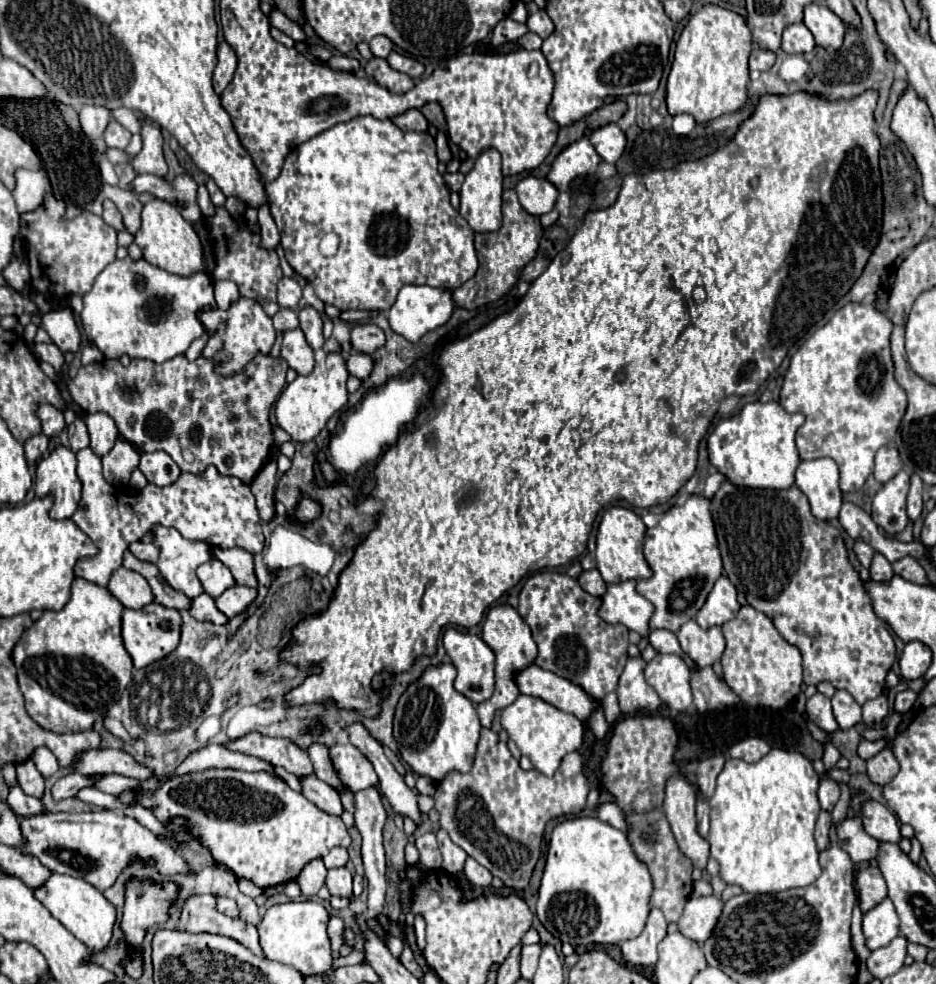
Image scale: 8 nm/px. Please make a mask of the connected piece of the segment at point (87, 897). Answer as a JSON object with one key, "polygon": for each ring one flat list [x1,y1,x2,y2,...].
{"polygon":[[51,872,47,882,39,888,33,888,35,898,85,946,93,950,103,950,111,940,113,924,115,924,115,908,107,902,107,898,85,880,75,876,63,876,59,872]]}

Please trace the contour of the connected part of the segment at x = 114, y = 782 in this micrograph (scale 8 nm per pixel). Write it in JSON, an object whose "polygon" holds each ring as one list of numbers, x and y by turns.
{"polygon":[[103,774,103,776,95,778,95,788,101,790,101,792,107,792,107,794,113,794,113,796,127,792,133,786,137,786,137,780,125,778,125,776,119,776,119,774]]}

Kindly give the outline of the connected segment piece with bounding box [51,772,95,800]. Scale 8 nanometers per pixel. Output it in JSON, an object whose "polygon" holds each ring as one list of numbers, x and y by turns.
{"polygon":[[71,772,63,778,59,778,53,788,51,788,51,796,53,800,63,800,63,798,71,798,77,794,77,790,85,788,85,786,93,786,93,778,95,776,83,776,77,772]]}

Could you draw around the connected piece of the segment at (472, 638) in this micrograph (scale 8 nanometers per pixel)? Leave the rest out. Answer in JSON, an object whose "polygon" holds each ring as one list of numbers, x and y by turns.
{"polygon":[[447,630,443,636,443,646,451,658,451,662,457,668,457,680,455,690,467,696,475,706,489,700,495,692,495,654,493,650,475,634,459,632,459,630]]}

